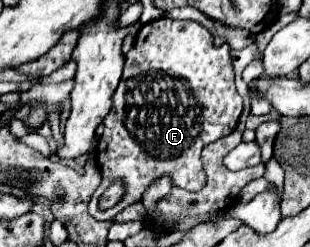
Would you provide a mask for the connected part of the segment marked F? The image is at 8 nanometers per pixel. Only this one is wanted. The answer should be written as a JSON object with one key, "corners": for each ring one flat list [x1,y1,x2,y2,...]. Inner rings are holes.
{"corners":[[166,16,144,24,140,34,136,36,134,48,126,54,122,80,112,96,112,108,104,118,104,134,100,140,106,144,106,152,98,152,102,184,90,200,92,216,96,220,113,220,118,212,141,201,142,192,148,188,148,184,162,174,168,174,174,186,184,186,186,190,200,190,200,186,204,186,204,170,200,162,202,146,230,134,236,128,242,112,242,98,236,92,234,78,236,74,230,46,226,42,216,46,214,36,202,24,192,20,172,20],[116,180,124,182,126,194,114,207,101,211,98,209,98,199]]}

